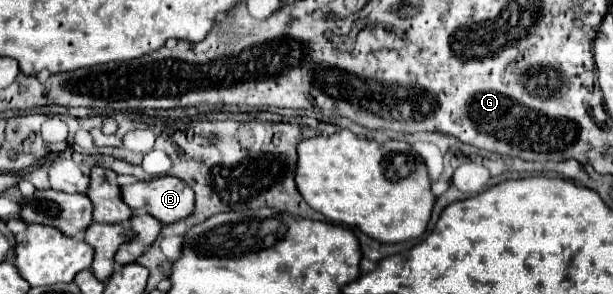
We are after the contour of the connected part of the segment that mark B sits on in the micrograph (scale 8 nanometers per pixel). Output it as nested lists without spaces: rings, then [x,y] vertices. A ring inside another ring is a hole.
[[[156,177],[122,187],[122,199],[132,211],[146,211],[164,225],[186,219],[194,213],[194,191],[178,177]]]

